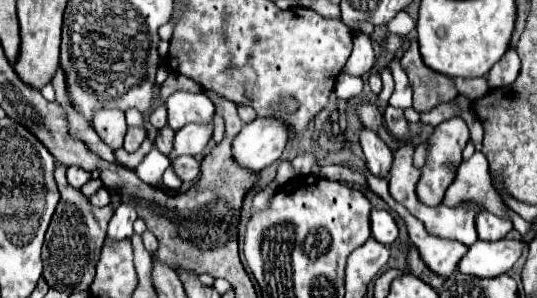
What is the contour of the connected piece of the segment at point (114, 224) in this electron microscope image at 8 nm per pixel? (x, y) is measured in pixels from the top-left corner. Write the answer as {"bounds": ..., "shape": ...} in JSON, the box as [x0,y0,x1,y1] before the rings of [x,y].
{"bounds":[107,202,137,240],"shape":[[[121,202],[115,208],[113,218],[109,220],[107,236],[113,238],[113,240],[131,238],[131,234],[133,234],[133,222],[135,220],[137,220],[137,210],[133,210],[133,206],[129,206],[129,202]]]}

